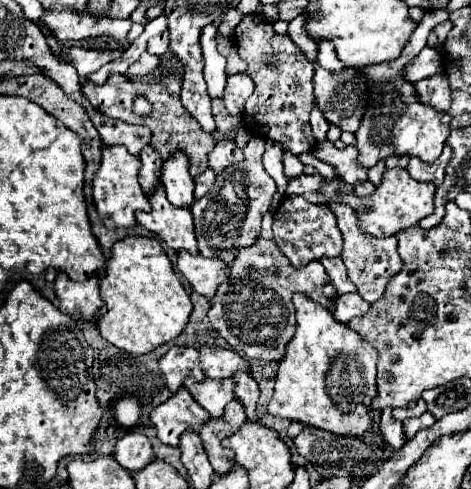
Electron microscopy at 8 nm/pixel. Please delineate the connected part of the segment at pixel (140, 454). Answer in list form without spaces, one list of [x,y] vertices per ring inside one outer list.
[[[130,431],[118,441],[114,459],[128,473],[136,473],[136,471],[144,469],[148,463],[152,463],[156,457],[154,457],[154,451],[152,451],[148,437],[138,433],[138,431]]]

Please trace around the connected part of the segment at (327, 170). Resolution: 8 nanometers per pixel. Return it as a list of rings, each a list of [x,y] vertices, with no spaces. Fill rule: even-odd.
[[[310,157],[308,165],[312,165],[324,179],[330,179],[330,177],[336,175],[336,169],[330,163],[320,163],[320,159],[316,159],[316,157]]]

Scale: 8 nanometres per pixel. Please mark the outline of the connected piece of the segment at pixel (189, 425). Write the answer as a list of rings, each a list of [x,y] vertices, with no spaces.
[[[184,387],[174,393],[170,401],[158,405],[158,409],[150,413],[150,421],[158,431],[158,439],[170,447],[178,447],[182,433],[198,431],[200,425],[208,423],[210,419],[210,413],[206,413]]]

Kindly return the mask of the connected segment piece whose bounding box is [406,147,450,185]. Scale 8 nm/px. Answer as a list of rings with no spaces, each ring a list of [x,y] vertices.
[[[446,147],[434,163],[424,163],[418,157],[410,157],[410,163],[408,163],[406,169],[408,169],[412,179],[432,181],[434,185],[440,185],[442,179],[444,179],[444,171],[446,171],[448,161],[450,161],[450,147]]]

